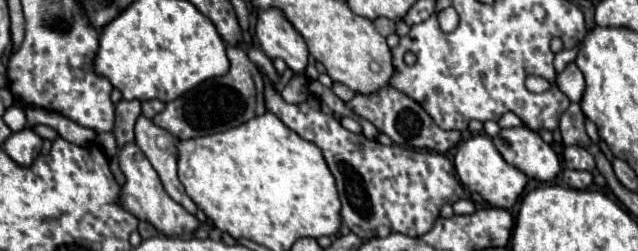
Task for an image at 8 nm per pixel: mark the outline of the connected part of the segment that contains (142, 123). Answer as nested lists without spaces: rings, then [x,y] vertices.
[[[140,116],[136,120],[136,144],[158,172],[164,190],[170,194],[170,198],[182,204],[190,214],[196,214],[196,204],[188,198],[176,174],[178,162],[176,140],[166,130],[154,126],[146,116]]]

